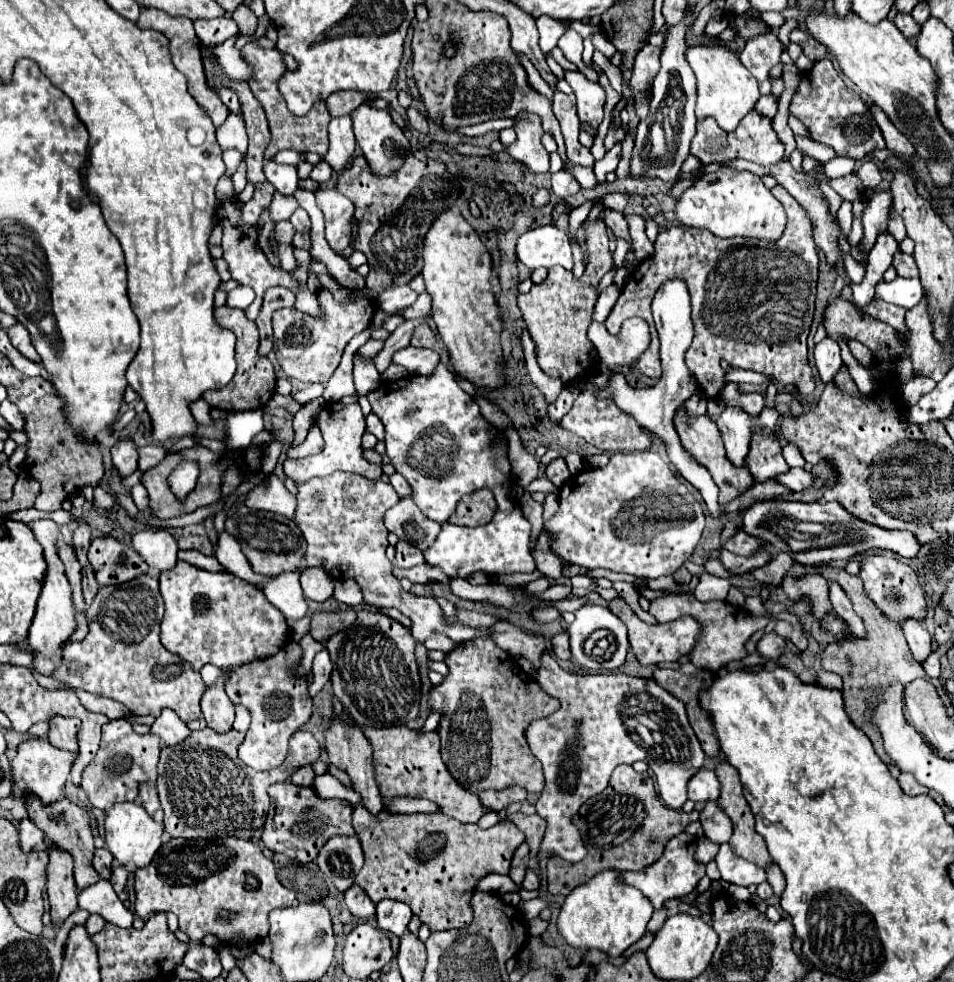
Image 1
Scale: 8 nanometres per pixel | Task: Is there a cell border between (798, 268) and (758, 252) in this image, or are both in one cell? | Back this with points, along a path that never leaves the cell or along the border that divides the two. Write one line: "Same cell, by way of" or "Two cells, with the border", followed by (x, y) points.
Same cell, by way of (780, 254)

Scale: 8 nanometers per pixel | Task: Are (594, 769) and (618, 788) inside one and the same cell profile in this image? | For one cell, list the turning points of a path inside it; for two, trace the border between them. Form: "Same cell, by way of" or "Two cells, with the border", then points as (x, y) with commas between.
Two cells, with the border (572, 821), (572, 818), (578, 813), (580, 806), (590, 798), (603, 792), (608, 787), (614, 770), (618, 766), (624, 765)

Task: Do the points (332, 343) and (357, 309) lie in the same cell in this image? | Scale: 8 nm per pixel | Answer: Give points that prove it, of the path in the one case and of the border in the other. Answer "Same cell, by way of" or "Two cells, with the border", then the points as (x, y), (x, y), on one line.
Same cell, by way of (334, 322)

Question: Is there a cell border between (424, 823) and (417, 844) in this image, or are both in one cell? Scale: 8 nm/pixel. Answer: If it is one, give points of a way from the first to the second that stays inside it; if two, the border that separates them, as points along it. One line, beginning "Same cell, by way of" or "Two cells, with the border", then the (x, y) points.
Same cell, by way of (410, 829)

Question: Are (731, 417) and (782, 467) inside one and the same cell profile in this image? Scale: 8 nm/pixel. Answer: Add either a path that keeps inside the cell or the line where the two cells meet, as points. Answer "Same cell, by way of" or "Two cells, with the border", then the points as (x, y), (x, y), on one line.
Two cells, with the border (747, 467), (746, 458), (749, 456), (753, 437), (755, 437), (757, 433), (760, 433)

